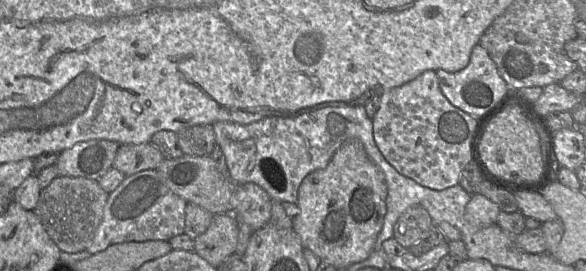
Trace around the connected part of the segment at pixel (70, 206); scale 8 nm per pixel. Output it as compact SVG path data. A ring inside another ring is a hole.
M58 176L41 190L33 212L40 219L49 237L60 251L77 253L86 250L100 225L109 194L97 180L83 177Z

